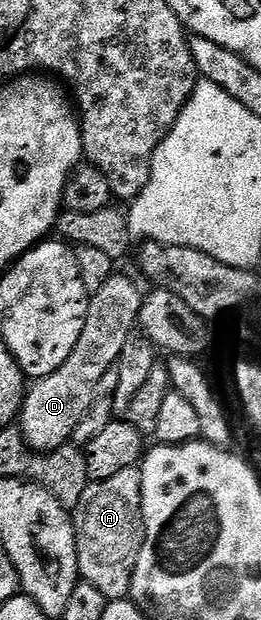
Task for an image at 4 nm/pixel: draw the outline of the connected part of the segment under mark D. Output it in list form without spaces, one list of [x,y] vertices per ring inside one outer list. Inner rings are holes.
[[[122,272],[112,274],[102,288],[97,288],[97,292],[90,295],[85,328],[81,328],[77,348],[73,348],[69,360],[65,360],[57,372],[34,379],[26,391],[17,422],[31,449],[50,454],[74,439],[77,424],[81,424],[81,420],[91,411],[101,380],[112,373],[121,356],[121,348],[125,348],[125,340],[131,338],[139,325],[144,297],[144,291],[139,291],[138,284]]]

